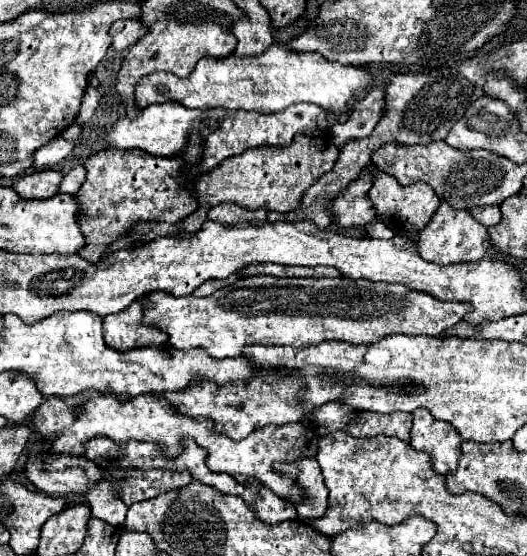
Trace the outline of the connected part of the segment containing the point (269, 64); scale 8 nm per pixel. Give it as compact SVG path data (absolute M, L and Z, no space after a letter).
M273 43L265 53L245 59L235 59L229 55L225 59L205 57L197 63L193 73L185 79L173 73L151 73L143 77L135 87L135 103L145 109L153 103L177 101L189 109L245 109L245 111L283 111L295 103L315 103L323 109L331 109L341 123L347 121L349 101L365 91L373 75L365 69L355 69L351 65L341 65L327 61L319 53L297 53L287 49L283 43Z

